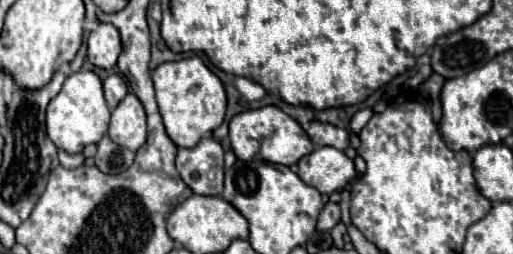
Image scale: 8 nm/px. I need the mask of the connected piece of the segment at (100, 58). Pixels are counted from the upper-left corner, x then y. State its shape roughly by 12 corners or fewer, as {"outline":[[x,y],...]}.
{"outline":[[99,24],[89,36],[89,62],[111,70],[121,54],[119,30]]}

